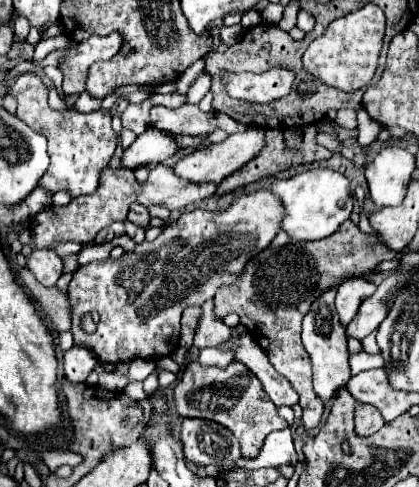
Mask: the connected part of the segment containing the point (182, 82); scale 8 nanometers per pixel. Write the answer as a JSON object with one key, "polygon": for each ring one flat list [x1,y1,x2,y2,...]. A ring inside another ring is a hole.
{"polygon":[[205,57,197,60,190,65,178,78,176,84,176,92,181,95,186,95,192,82,198,77,205,67]]}

